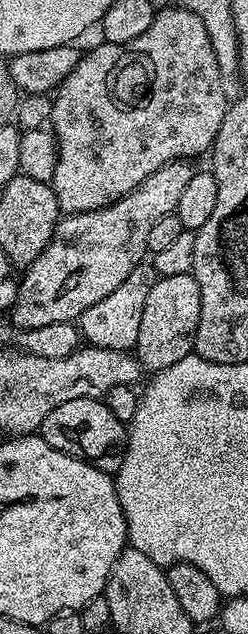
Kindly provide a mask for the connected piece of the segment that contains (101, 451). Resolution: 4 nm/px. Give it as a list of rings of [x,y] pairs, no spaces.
[[[98,397],[64,401],[64,405],[56,405],[48,417],[44,417],[40,434],[52,449],[60,449],[60,453],[68,453],[68,457],[83,459],[86,463],[101,464],[101,459],[114,455],[120,461],[126,452],[127,424],[117,419],[109,405]]]

